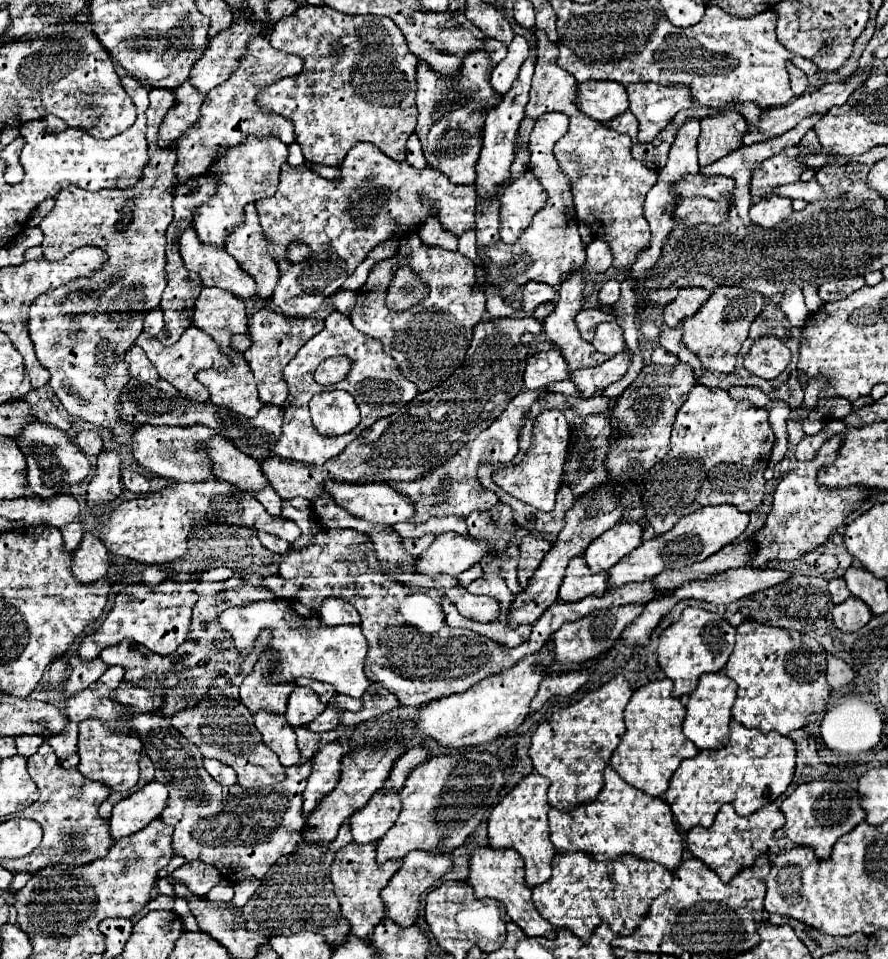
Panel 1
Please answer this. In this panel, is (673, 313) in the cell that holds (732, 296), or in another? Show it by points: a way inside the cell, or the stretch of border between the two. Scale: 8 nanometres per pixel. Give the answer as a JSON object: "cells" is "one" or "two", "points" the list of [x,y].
{"cells":"two","points":[[681,326],[681,323],[687,317],[692,317],[697,313],[701,305],[709,299],[711,292]]}

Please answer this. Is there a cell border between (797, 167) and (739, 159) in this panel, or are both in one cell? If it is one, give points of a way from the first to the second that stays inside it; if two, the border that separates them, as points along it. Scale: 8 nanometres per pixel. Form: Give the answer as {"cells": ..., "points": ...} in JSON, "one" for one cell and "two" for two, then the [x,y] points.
{"cells":"two","points":[[752,204],[750,200],[751,167],[758,166],[766,158],[780,153],[782,150],[800,146]]}

